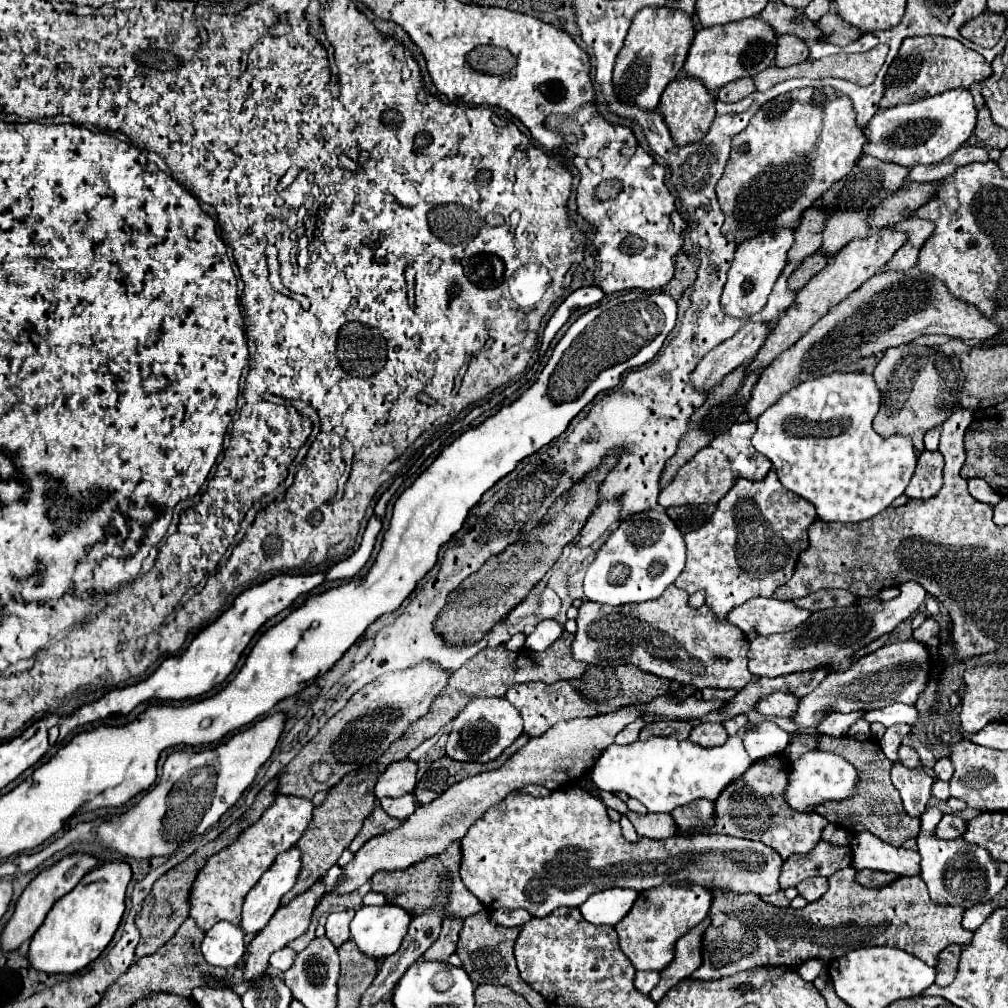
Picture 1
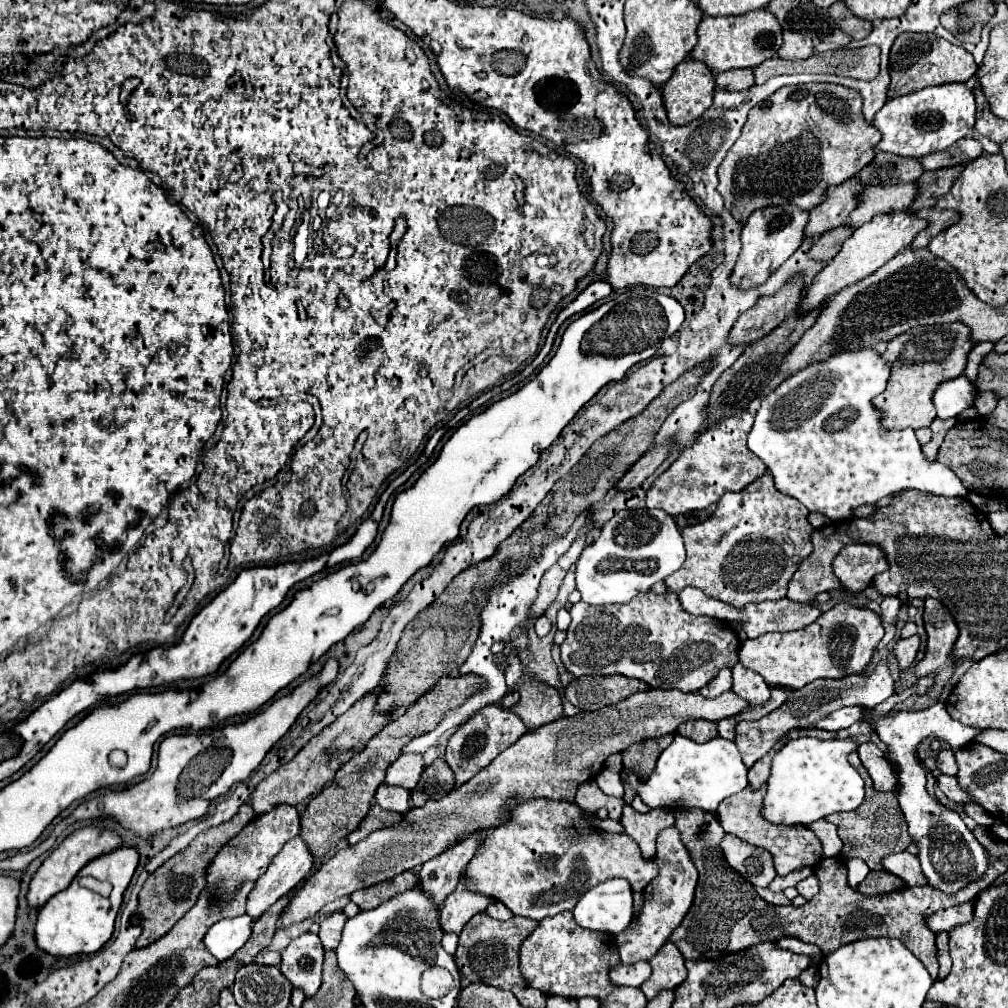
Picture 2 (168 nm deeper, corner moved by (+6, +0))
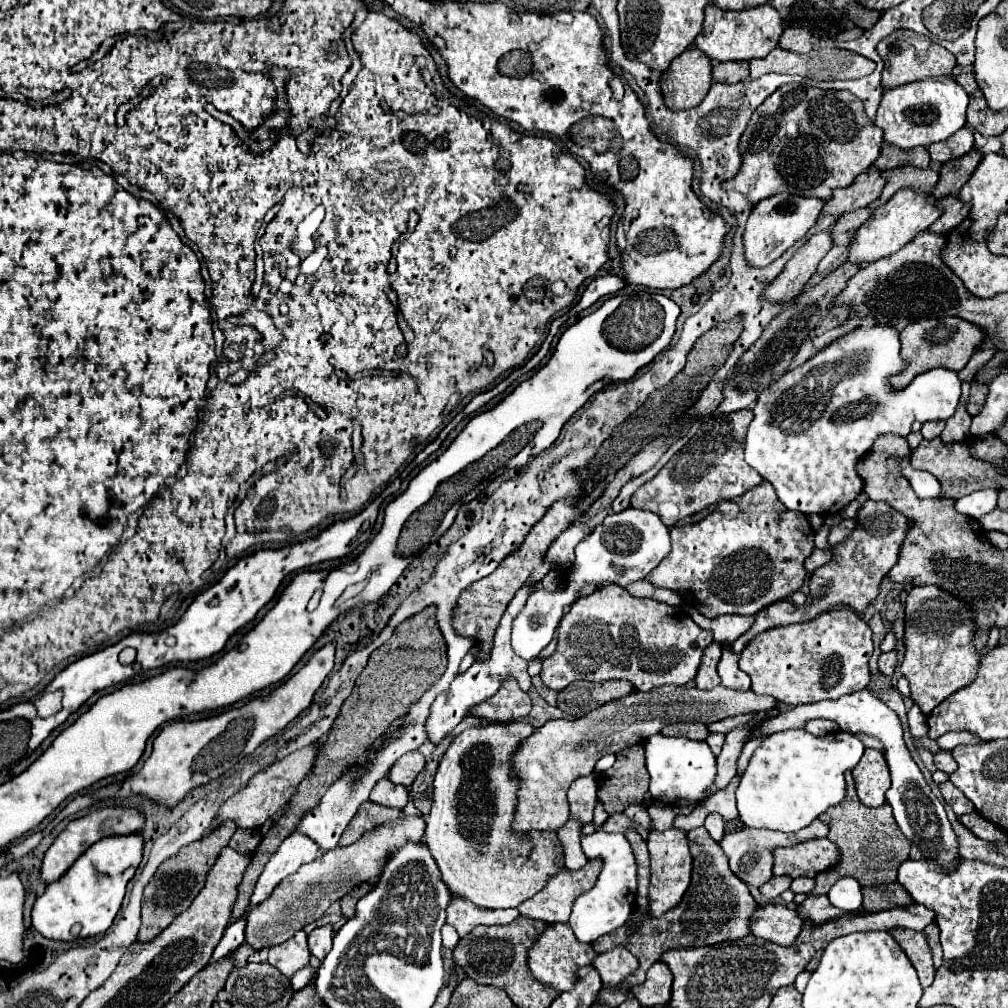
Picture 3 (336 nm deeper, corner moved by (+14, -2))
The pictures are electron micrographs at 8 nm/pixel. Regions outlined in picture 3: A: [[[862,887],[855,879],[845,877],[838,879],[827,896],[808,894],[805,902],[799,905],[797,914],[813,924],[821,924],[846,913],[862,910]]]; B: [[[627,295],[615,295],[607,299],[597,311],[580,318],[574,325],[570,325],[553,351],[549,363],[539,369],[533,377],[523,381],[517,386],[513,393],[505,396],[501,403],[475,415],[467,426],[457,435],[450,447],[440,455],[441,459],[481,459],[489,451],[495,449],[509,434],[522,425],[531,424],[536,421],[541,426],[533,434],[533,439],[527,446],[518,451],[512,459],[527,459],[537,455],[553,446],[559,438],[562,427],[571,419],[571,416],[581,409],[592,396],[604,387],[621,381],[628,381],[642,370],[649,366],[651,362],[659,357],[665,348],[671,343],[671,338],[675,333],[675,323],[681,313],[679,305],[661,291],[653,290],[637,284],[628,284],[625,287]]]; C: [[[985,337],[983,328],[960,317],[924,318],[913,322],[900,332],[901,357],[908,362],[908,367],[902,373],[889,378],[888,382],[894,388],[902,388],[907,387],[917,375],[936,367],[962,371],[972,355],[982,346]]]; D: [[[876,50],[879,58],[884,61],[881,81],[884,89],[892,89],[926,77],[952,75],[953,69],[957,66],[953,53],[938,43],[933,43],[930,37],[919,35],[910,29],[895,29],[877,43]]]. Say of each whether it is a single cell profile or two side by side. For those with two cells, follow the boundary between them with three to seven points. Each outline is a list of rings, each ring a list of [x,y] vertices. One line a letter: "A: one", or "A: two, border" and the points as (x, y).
A: two, border (825, 896), (834, 906), (847, 912)
B: one
C: one
D: one

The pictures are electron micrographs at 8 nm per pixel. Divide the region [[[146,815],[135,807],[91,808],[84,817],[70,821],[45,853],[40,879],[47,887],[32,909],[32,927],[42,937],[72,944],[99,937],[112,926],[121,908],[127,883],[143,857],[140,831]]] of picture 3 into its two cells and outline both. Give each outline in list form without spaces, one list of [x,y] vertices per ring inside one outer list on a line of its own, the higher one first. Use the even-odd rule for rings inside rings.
[[[135,807],[91,808],[90,812],[84,817],[82,816],[79,819],[70,821],[64,831],[56,837],[54,843],[52,843],[45,853],[45,858],[40,869],[40,879],[46,884],[57,881],[91,845],[94,845],[97,841],[101,841],[103,838],[136,833],[144,827],[145,821],[146,815],[143,815]]]
[[[137,832],[130,835],[103,838],[91,845],[65,871],[63,876],[57,881],[47,884],[43,895],[37,897],[31,913],[32,927],[44,938],[60,942],[71,942],[72,944],[87,938],[99,937],[101,934],[106,933],[111,928],[115,916],[121,908],[127,890],[127,883],[134,877],[142,861],[143,847],[143,837]]]

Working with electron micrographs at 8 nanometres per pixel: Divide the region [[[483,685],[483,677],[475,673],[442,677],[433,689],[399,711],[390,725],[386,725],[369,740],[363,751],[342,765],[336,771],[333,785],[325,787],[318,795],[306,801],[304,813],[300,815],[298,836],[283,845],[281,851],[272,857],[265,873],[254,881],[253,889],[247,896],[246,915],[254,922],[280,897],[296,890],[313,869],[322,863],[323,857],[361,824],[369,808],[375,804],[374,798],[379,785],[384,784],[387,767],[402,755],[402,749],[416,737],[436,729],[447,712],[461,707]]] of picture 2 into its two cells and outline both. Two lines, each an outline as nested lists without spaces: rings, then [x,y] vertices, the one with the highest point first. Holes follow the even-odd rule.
[[[475,673],[442,677],[433,689],[399,711],[390,725],[386,725],[369,740],[363,751],[342,765],[336,771],[331,787],[325,787],[318,795],[306,801],[304,813],[300,815],[298,836],[307,844],[309,853],[313,856],[314,868],[322,863],[323,857],[329,851],[335,849],[342,839],[348,837],[361,824],[369,808],[375,804],[374,798],[379,785],[384,784],[387,767],[402,755],[402,749],[416,737],[436,729],[447,712],[461,707],[483,685],[483,677]]]
[[[295,836],[281,848],[281,851],[272,857],[268,869],[254,881],[253,889],[251,889],[246,901],[246,915],[254,922],[259,919],[268,907],[275,904],[280,897],[288,895],[291,890],[296,890],[305,878],[308,878],[313,871],[313,856],[309,853],[307,844],[305,844],[299,836]]]

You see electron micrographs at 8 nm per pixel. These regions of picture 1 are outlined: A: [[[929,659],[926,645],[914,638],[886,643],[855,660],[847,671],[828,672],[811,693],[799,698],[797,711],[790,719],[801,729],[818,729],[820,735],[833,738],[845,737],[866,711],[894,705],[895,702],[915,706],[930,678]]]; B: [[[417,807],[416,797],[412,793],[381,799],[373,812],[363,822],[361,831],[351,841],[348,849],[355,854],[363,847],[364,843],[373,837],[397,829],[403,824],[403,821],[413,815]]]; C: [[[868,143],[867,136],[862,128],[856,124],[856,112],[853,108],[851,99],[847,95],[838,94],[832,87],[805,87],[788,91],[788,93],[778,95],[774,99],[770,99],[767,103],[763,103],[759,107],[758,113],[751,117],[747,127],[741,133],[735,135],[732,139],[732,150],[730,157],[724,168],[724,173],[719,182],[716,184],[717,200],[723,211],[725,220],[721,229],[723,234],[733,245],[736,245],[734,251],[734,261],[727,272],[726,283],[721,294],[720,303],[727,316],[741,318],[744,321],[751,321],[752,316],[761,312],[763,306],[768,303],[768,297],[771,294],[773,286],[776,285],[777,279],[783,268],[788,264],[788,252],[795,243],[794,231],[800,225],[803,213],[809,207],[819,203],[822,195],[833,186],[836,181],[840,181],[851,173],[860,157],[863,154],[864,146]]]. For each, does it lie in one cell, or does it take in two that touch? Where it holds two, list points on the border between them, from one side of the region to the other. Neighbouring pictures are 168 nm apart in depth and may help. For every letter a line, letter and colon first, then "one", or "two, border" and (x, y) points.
A: two, border (863, 712), (861, 710), (847, 713), (830, 711), (819, 722), (818, 728)
B: two, border (378, 802), (390, 816), (394, 816), (402, 821)
C: two, border (795, 228), (768, 228), (749, 239), (743, 240), (736, 246)

